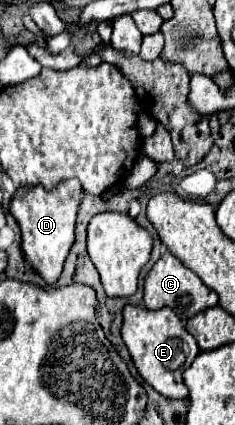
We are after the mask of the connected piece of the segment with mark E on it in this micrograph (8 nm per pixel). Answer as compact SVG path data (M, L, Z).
M126 305L124 307L124 325L122 339L130 351L130 357L140 373L140 377L152 385L160 395L168 399L186 399L188 387L182 381L182 373L190 367L194 357L200 353L196 339L186 331L184 323L176 317L172 309L150 311L146 307Z

